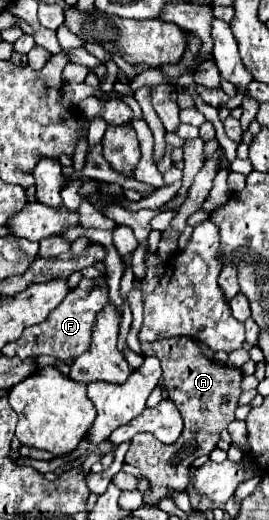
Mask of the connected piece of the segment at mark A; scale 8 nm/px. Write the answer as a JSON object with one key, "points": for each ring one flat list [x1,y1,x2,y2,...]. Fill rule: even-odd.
{"points":[[167,338,155,342,141,342,143,356,157,356,163,366,161,388,167,392,167,398,179,408,183,416,183,432,177,442,163,444,151,434,137,434,131,440,125,462,133,464,141,470,145,478,149,478,151,490,145,492,145,504,157,504,167,492,185,490,189,484,191,462,199,456,209,456,217,442,221,440,221,432,227,428,231,420,235,420,235,410,239,406,241,396,241,380,243,372,239,368,217,364,209,360,201,348,191,338],[227,398,227,404,221,400]]}

